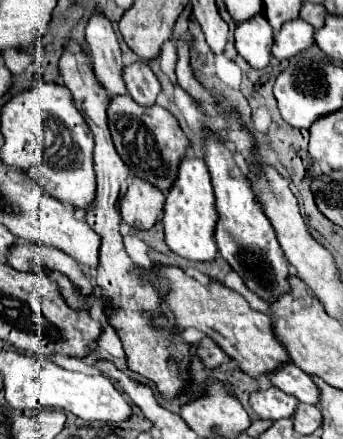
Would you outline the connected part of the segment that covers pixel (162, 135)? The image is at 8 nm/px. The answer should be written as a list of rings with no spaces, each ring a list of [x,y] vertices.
[[[120,95],[110,99],[108,125],[116,151],[128,165],[130,173],[156,185],[164,193],[166,189],[172,189],[172,181],[176,181],[176,169],[190,147],[190,139],[180,129],[180,125],[176,137],[176,117],[158,105],[142,107],[130,95]]]

